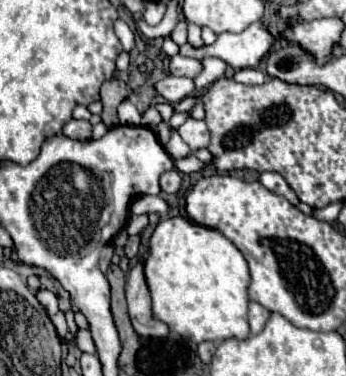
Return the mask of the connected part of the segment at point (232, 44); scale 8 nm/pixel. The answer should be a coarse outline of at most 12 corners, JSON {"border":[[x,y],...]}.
{"border":[[257,23],[221,33],[213,45],[181,45],[183,57],[221,57],[235,69],[257,67],[273,37]]}

